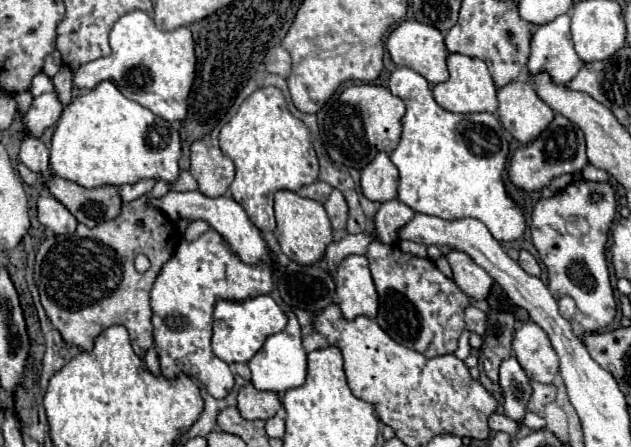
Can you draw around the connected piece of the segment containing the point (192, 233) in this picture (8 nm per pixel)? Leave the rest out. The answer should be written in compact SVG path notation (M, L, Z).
M194 220L194 222L188 224L188 228L186 228L186 232L184 232L184 240L186 240L186 242L192 242L192 240L200 238L206 230L210 230L210 224L208 224L208 222L204 222L204 220Z

